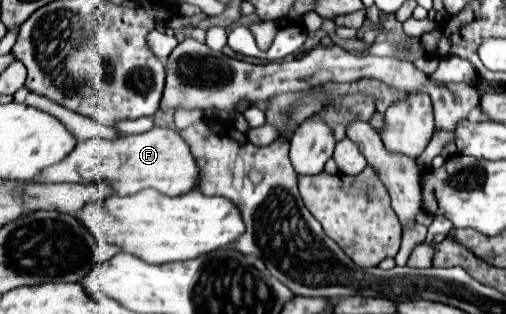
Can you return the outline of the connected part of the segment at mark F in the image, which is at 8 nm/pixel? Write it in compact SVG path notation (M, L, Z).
M152 128L144 134L122 136L116 140L90 138L78 142L76 150L64 158L64 162L50 166L40 174L42 182L98 182L106 180L116 186L120 196L136 194L144 188L154 188L166 196L188 194L200 184L200 166L190 152L190 146L184 142L178 130L170 128Z

